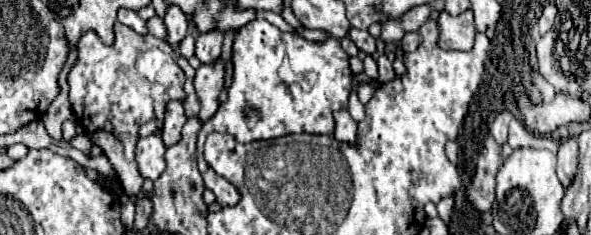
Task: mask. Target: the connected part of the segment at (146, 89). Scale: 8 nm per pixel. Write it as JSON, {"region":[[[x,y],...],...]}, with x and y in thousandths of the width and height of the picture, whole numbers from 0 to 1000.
{"region":[[[195,98],[195,183],[188,200],[174,191],[168,149],[151,132],[134,166],[130,217],[134,217],[134,260],[117,311],[117,370],[120,370],[117,430],[124,447],[127,515],[140,540],[140,557],[151,574],[151,591],[178,643],[181,677],[188,685],[191,719],[198,728],[208,813],[218,838],[228,838],[242,787],[242,753],[239,753],[232,685],[228,685],[228,600],[235,591],[235,574],[232,574],[235,540],[255,506],[272,515],[283,430],[313,421],[313,387],[310,387],[313,319],[310,319],[306,285],[299,277],[303,226],[279,166],[266,166],[252,140],[232,149],[222,115],[212,115],[208,98]]]}

